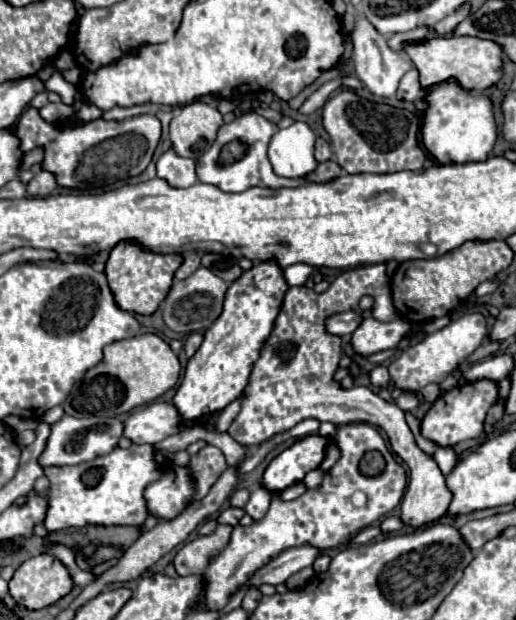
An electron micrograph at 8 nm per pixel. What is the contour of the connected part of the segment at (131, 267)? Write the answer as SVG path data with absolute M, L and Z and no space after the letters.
M118 242L118 246L112 248L110 258L106 262L106 278L116 304L128 312L152 314L158 308L158 304L166 298L172 286L174 272L178 270L180 264L182 264L180 254L150 254L150 250L134 246L134 242Z

